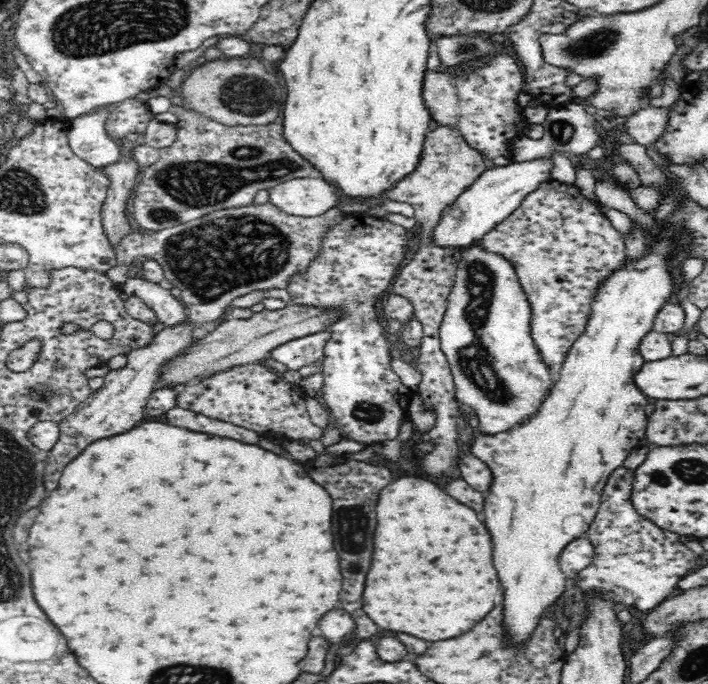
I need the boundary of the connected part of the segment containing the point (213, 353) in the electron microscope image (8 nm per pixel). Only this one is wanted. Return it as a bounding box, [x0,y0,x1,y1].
[154,303,346,390]

